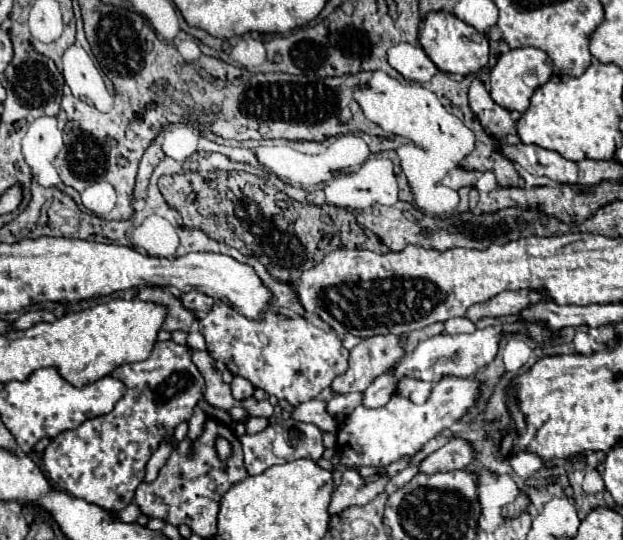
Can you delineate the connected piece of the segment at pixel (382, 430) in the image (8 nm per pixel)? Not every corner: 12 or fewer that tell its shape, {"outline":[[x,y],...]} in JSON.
{"outline":[[441,378],[337,428],[341,464],[389,466],[459,422],[481,382]]}

